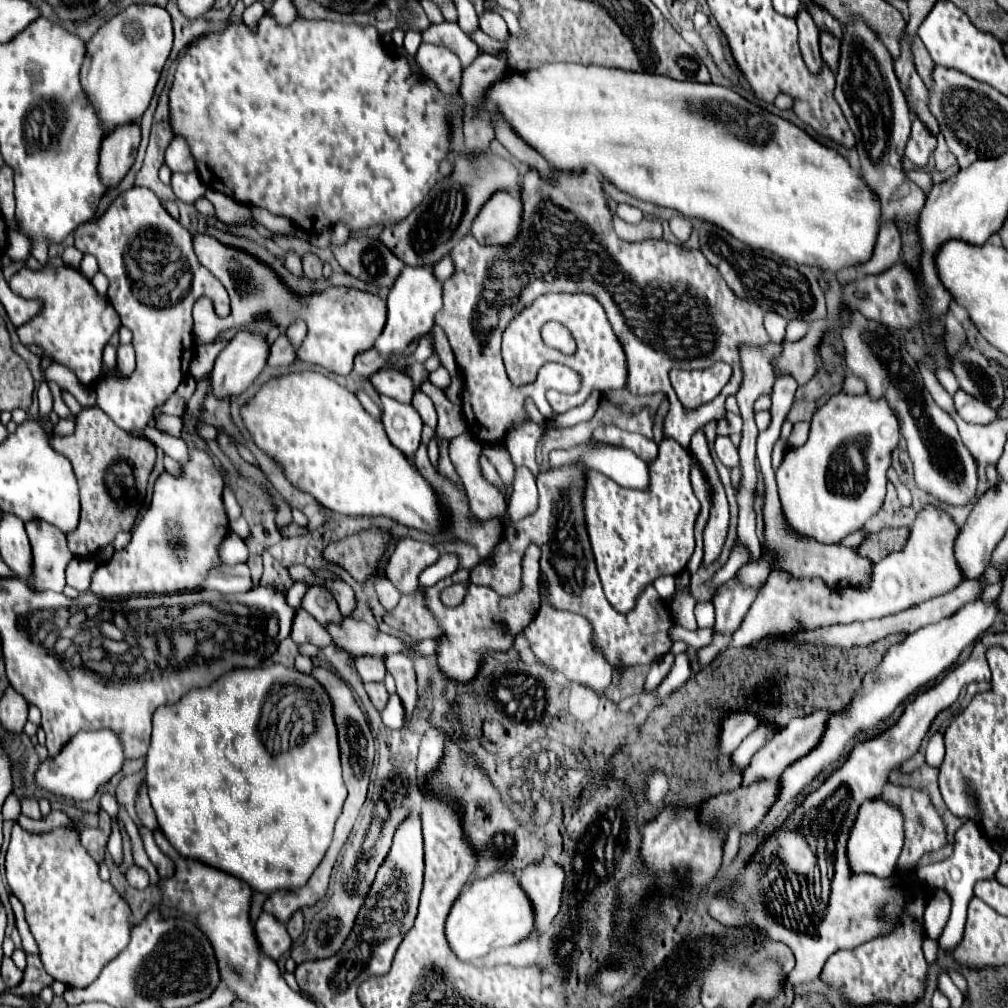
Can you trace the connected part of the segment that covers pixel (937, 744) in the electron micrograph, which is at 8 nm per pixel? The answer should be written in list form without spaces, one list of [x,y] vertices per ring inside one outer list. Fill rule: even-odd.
[[[934,733],[926,747],[926,763],[930,767],[940,767],[944,761],[944,737],[942,733]]]

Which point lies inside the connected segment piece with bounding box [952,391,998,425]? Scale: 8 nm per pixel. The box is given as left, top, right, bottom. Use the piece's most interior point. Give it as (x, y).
(971, 410)

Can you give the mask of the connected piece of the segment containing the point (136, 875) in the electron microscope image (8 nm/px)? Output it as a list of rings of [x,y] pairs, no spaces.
[[[134,865],[134,867],[130,867],[128,871],[126,871],[126,879],[128,879],[128,883],[134,887],[134,889],[146,889],[148,887],[148,873],[144,871],[144,869],[140,869],[138,865]]]

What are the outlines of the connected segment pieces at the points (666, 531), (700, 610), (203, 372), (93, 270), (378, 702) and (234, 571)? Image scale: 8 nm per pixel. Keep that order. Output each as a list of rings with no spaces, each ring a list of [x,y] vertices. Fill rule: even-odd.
[[[664,439],[658,457],[650,463],[650,487],[646,491],[620,487],[598,471],[586,471],[582,499],[586,531],[606,599],[620,613],[632,611],[638,595],[656,577],[680,575],[686,570],[694,551],[694,521],[700,511],[690,485],[690,463],[694,457],[688,451],[674,439]],[[686,523],[690,523],[692,535]]]
[[[698,603],[696,605],[696,621],[698,621],[698,627],[714,627],[712,603]]]
[[[210,343],[210,345],[196,347],[196,353],[190,361],[190,373],[188,373],[196,383],[200,383],[212,371],[214,359],[222,351],[222,347],[224,347],[224,343]]]
[[[84,255],[82,263],[80,263],[80,271],[82,271],[88,279],[92,279],[99,271],[96,257],[94,257],[94,255]]]
[[[366,683],[364,687],[366,687],[366,693],[368,693],[372,705],[378,711],[382,711],[386,707],[386,701],[388,701],[388,691],[386,691],[384,683]]]
[[[234,565],[234,567],[216,567],[208,573],[204,581],[206,589],[216,589],[220,593],[242,593],[250,591],[252,577],[250,569],[246,565]]]

